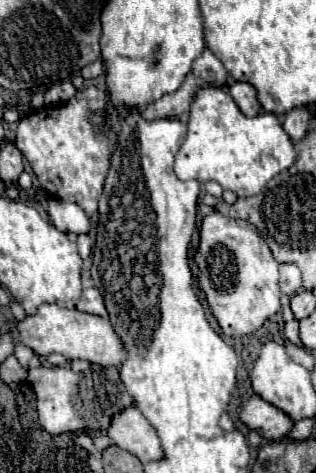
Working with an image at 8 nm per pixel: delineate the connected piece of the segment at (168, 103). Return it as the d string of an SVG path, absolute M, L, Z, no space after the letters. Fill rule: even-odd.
M188 74L184 78L184 84L172 92L172 94L166 94L162 96L160 100L152 102L146 106L146 110L140 112L140 116L144 120L158 120L158 118L172 118L172 120L188 120L188 110L190 110L190 102L196 94L196 90L200 86L208 86L204 80L196 78L194 74Z

